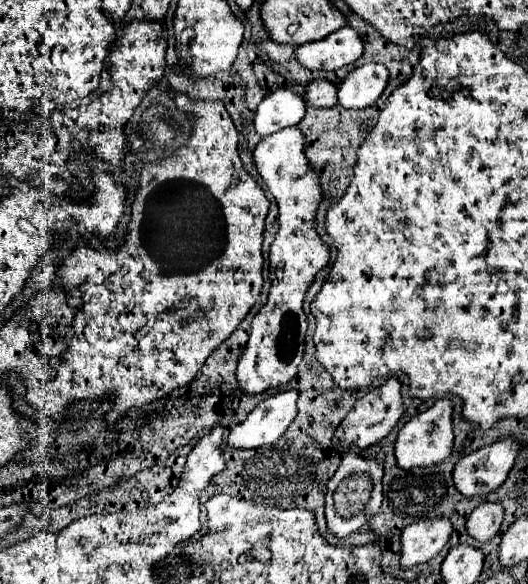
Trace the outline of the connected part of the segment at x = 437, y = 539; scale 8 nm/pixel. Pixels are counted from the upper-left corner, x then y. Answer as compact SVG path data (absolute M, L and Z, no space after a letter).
M433 518L433 520L419 520L409 524L401 530L401 568L413 568L421 562L429 562L435 558L441 548L447 544L453 526L449 520Z

